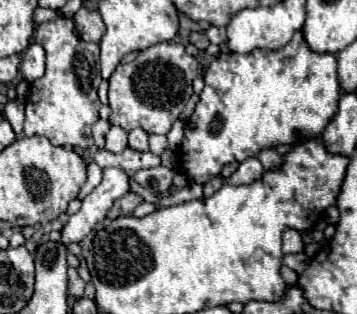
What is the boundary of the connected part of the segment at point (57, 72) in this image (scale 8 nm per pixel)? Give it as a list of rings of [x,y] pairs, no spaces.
[[[58,17],[54,21],[40,23],[34,31],[34,41],[40,43],[46,51],[46,73],[44,77],[36,79],[30,85],[30,97],[26,101],[26,121],[24,121],[24,133],[30,135],[42,135],[46,137],[52,145],[72,145],[80,149],[88,149],[94,145],[92,139],[92,125],[98,121],[98,109],[100,109],[100,99],[96,95],[98,85],[102,81],[100,71],[98,71],[98,53],[100,47],[98,43],[88,43],[82,41],[76,31],[74,31],[74,21],[66,17]]]

